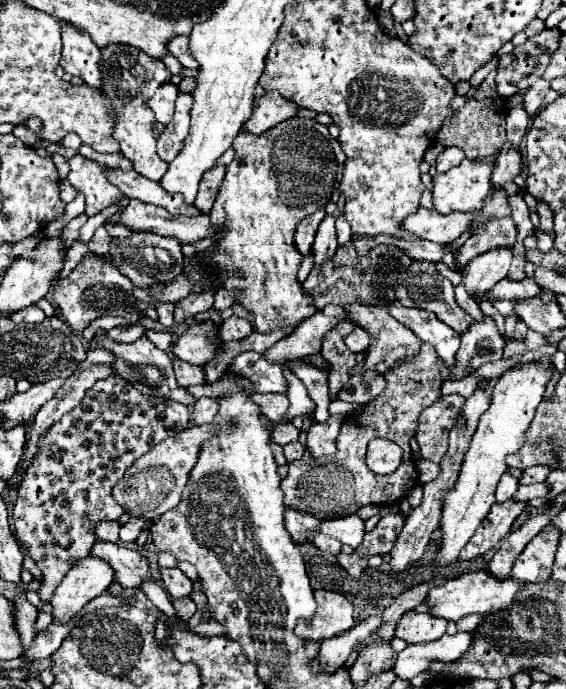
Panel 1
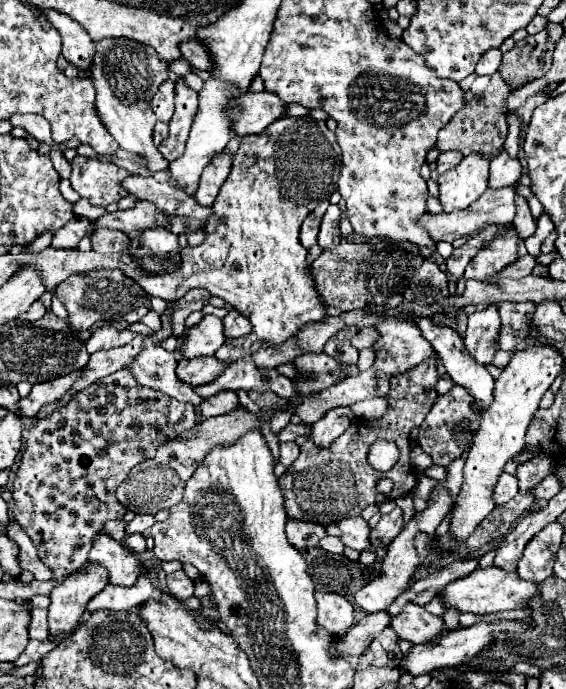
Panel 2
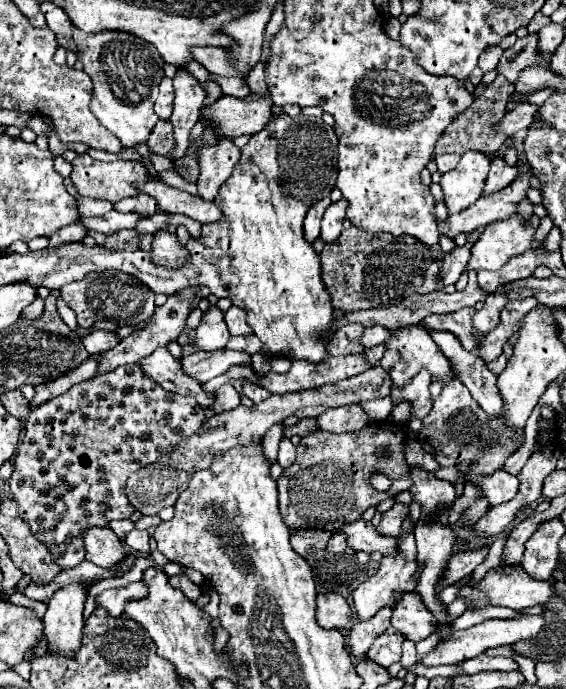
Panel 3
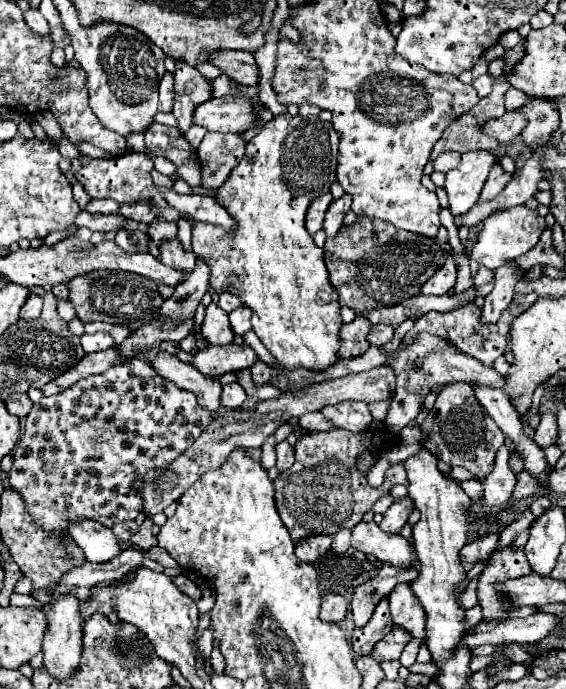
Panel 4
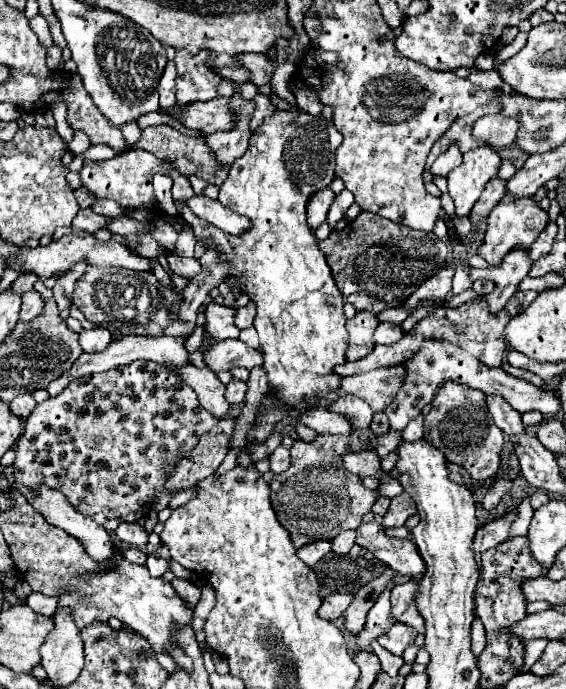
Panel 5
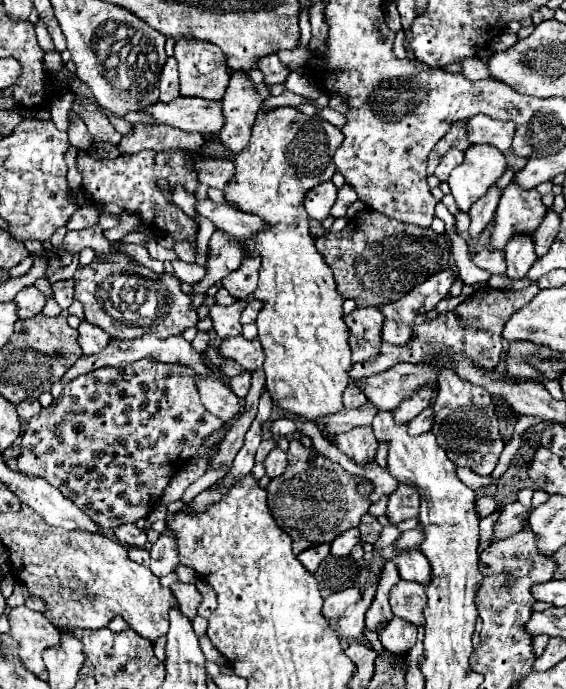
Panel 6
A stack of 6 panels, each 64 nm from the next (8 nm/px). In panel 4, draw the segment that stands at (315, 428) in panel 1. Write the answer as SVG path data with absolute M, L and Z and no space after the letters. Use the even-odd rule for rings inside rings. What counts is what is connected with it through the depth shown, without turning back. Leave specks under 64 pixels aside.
M346 400L342 404L332 404L324 406L322 414L336 424L336 428L344 428L350 432L364 432L370 428L372 414L368 410L368 404L356 402L356 400Z

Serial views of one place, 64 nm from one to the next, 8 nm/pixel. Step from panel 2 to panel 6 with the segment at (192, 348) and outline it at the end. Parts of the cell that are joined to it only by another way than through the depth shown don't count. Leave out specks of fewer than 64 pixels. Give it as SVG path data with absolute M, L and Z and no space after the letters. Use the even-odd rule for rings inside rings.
M236 300L232 306L220 306L214 304L210 310L214 330L220 338L230 338L230 336L240 336L242 334L242 324L240 324L240 314L248 306L246 300Z

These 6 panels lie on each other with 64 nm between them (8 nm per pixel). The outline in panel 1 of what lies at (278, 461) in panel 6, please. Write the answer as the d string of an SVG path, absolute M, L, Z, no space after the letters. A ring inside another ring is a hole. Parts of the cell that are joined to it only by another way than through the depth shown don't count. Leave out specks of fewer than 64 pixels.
M290 442L284 446L284 456L286 456L288 464L298 460L302 454L304 454L304 444L300 444L300 442Z

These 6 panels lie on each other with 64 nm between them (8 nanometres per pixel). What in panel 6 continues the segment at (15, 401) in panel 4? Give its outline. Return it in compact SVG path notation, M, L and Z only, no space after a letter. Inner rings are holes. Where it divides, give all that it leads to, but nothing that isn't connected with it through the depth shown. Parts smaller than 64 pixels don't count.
M24 400L24 404L16 406L16 410L18 410L18 416L20 416L22 420L30 422L32 418L40 416L40 410L42 410L42 406L40 406L40 402L38 402L38 400Z

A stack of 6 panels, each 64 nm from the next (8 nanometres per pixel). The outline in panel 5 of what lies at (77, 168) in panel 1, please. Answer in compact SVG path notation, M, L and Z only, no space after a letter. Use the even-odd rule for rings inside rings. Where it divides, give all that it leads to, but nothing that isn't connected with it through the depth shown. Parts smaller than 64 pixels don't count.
M126 150L126 152L120 152L112 160L102 160L102 162L88 162L86 160L82 170L80 170L80 178L82 178L82 186L94 198L98 198L98 200L114 200L126 210L148 210L148 212L152 212L152 218L160 218L160 220L168 222L176 232L182 232L184 228L190 228L190 224L180 214L178 216L166 214L162 210L160 202L156 202L154 186L152 186L152 176L154 174L172 174L174 170L178 170L174 166L174 162L164 160L164 158L156 158L152 152Z

